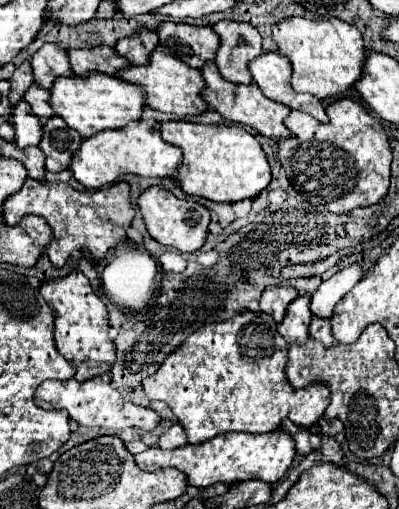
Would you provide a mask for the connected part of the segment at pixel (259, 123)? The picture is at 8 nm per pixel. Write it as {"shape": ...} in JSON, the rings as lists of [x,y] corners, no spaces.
{"shape":[[[208,63],[204,69],[202,69],[202,75],[204,75],[204,81],[206,81],[206,89],[204,89],[204,99],[206,103],[210,105],[210,109],[218,111],[226,121],[232,121],[232,123],[242,123],[242,125],[248,125],[252,127],[254,131],[258,131],[260,135],[264,137],[270,137],[274,141],[280,141],[280,139],[288,139],[292,137],[292,133],[286,129],[284,125],[284,119],[288,117],[290,109],[286,105],[278,105],[276,101],[270,101],[268,97],[264,97],[260,93],[260,87],[258,85],[232,85],[228,81],[224,81],[216,69],[216,63]]]}

